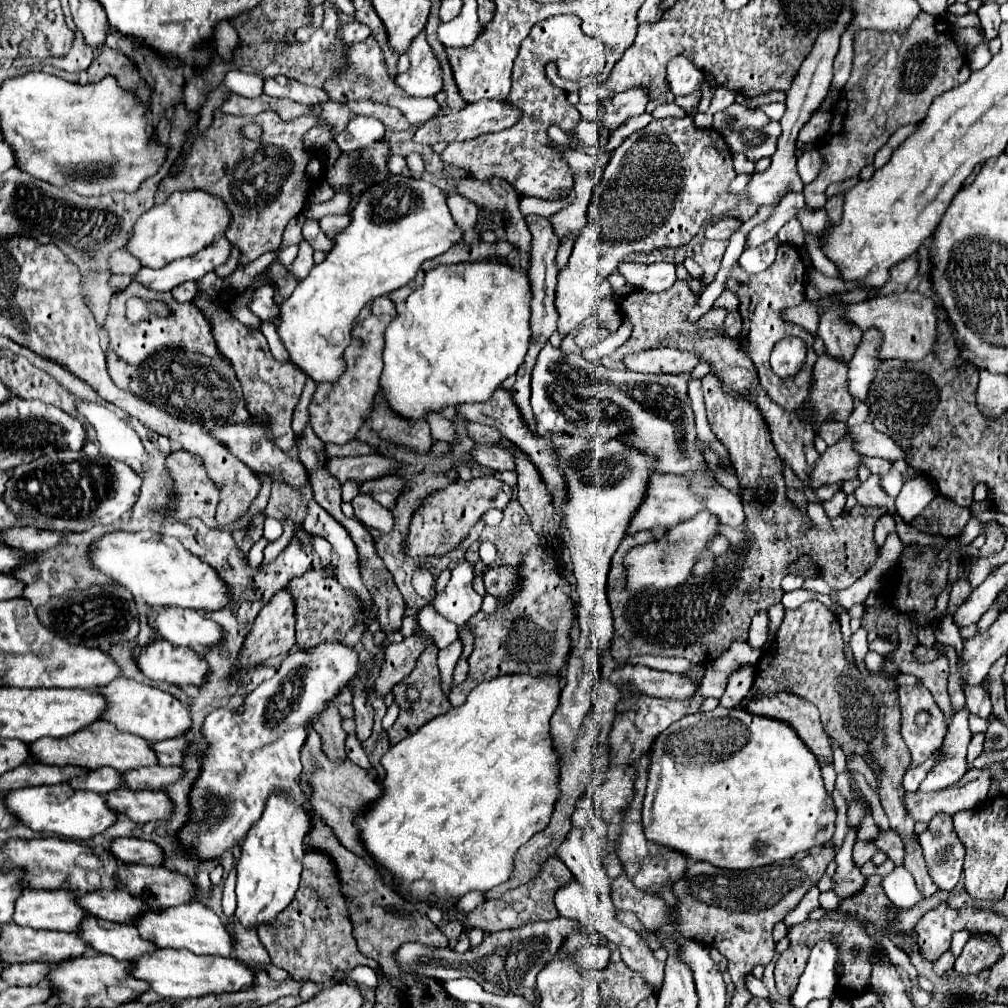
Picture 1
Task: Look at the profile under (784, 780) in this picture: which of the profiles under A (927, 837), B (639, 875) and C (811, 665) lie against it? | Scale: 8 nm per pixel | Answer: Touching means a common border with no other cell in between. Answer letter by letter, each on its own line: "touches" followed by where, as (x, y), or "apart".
A: apart
B: touches (641, 818)
C: touches (741, 709)

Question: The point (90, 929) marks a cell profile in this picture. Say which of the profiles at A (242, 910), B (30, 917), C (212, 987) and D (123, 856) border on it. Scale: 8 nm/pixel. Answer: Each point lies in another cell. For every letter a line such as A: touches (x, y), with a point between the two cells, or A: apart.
A: apart
B: touches (79, 922)
C: touches (142, 953)
D: apart

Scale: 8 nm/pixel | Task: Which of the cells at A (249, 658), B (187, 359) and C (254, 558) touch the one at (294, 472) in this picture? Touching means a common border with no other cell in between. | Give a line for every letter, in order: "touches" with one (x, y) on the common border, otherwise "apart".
A: apart
B: touches (229, 424)
C: apart

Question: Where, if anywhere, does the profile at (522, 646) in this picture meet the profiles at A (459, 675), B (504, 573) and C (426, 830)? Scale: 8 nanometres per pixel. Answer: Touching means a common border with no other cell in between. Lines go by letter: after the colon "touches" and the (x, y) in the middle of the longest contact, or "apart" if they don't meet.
A: touches (467, 674)
B: touches (513, 586)
C: touches (500, 676)

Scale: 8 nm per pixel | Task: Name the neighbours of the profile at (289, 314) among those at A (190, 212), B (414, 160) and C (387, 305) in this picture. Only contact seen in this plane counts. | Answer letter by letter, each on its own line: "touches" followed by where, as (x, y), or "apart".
A: apart
B: touches (412, 177)
C: touches (378, 297)

